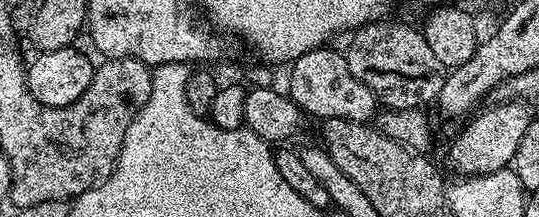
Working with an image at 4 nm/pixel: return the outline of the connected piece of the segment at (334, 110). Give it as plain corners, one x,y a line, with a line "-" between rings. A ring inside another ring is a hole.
320,47
303,53
290,62
291,89
289,96
304,114
312,113
316,119
336,117
350,121
370,122
376,116
377,98
373,90
365,87
361,79
357,79
349,71
347,58
342,52
331,47

